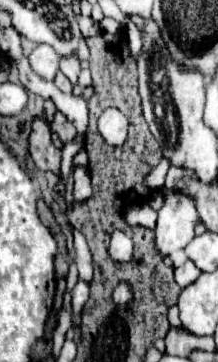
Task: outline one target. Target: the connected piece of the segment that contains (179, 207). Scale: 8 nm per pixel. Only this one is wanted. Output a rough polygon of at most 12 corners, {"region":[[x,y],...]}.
{"region":[[162,189],[156,251],[184,249],[200,221],[188,195]]}

